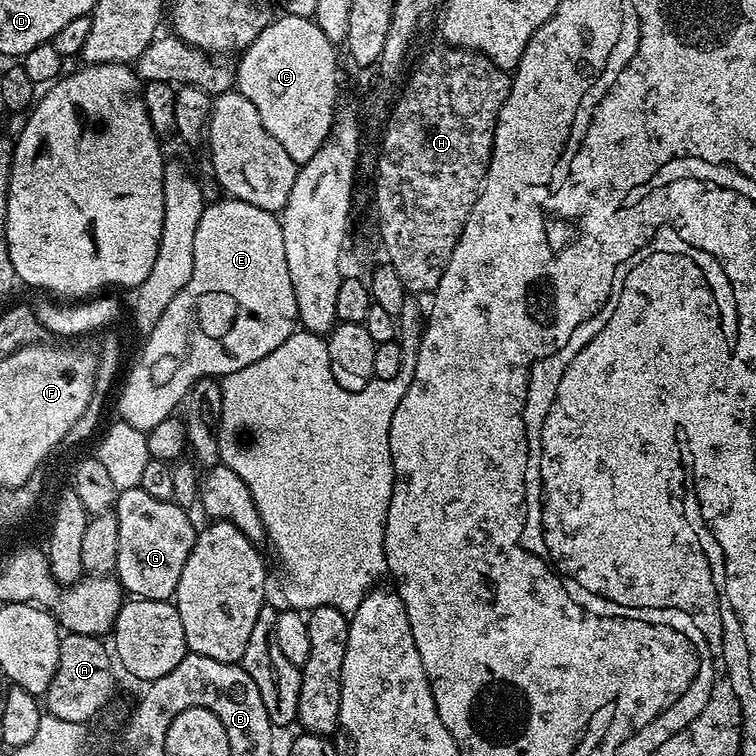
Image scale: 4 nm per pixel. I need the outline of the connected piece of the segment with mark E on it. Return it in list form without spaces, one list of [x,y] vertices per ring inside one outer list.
[[[216,198],[205,207],[202,218],[198,218],[198,230],[194,234],[194,274],[174,294],[170,306],[162,310],[162,318],[143,337],[144,345],[140,348],[140,357],[136,360],[136,365],[128,372],[128,377],[124,380],[124,389],[120,392],[120,413],[119,419],[124,420],[130,426],[134,426],[139,432],[147,433],[150,430],[161,427],[164,421],[173,415],[172,412],[181,407],[188,398],[188,392],[197,382],[205,378],[223,378],[234,374],[234,370],[242,370],[245,366],[254,366],[258,358],[266,358],[270,350],[278,350],[286,338],[290,338],[292,333],[297,331],[298,317],[296,315],[296,299],[294,298],[294,282],[290,282],[290,270],[286,266],[286,242],[282,238],[282,226],[278,219],[277,213],[258,210],[258,206],[250,206],[250,202],[233,200],[231,198]]]

